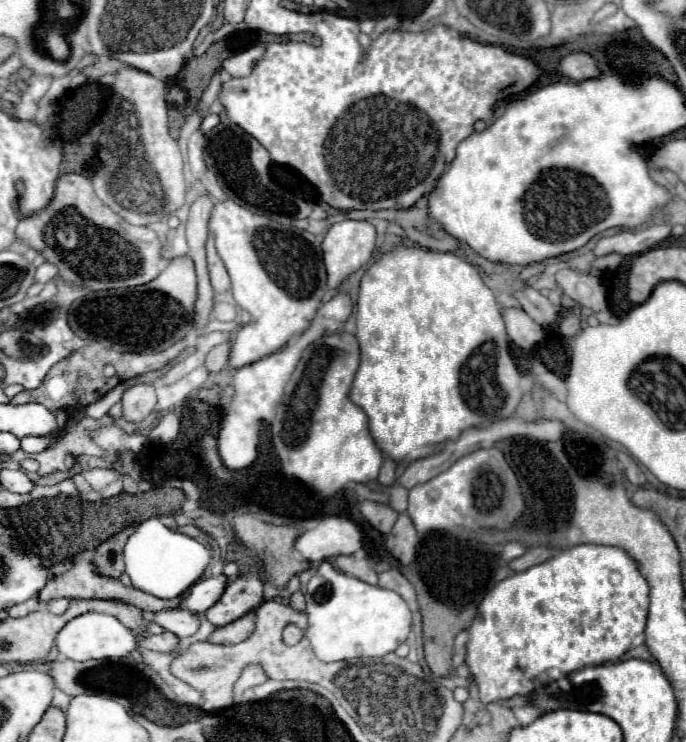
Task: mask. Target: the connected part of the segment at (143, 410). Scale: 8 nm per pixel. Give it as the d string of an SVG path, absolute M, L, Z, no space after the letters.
M135 384L133 388L127 388L123 398L123 418L127 422L141 422L145 420L157 404L157 396L155 396L155 388L149 384Z

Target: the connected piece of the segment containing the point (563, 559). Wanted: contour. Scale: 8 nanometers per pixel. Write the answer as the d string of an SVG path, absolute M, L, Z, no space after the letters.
M597 544L573 546L573 548L557 552L553 558L549 558L543 564L537 564L525 572L519 572L519 574L513 574L513 576L501 580L495 588L491 588L485 594L485 598L479 604L477 616L475 616L473 624L469 626L469 642L467 642L467 660L465 662L469 666L469 672L475 680L475 684L479 686L479 696L485 704L487 702L499 702L499 700L513 698L513 696L527 696L533 690L543 688L543 686L547 686L559 678L565 678L567 674L581 670L585 666L603 664L603 662L617 662L629 650L635 636L639 636L645 630L647 608L649 608L649 584L643 578L637 562L633 562L633 558L625 550L621 550L617 546L597 546Z

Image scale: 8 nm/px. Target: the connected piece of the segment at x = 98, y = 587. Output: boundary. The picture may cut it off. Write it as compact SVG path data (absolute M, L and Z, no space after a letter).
M71 560L71 568L61 572L61 574L55 574L53 578L49 578L49 582L45 584L45 588L39 592L39 600L43 602L49 602L51 598L59 598L59 596L65 596L65 598L119 598L123 602L129 602L129 604L135 604L137 608L141 608L143 612L157 612L157 610L169 610L169 608L175 608L179 604L179 598L171 598L171 600L163 600L163 598L155 598L135 586L127 588L123 586L121 580L117 578L111 578L111 576L103 576L95 570L93 562L85 562L85 560Z

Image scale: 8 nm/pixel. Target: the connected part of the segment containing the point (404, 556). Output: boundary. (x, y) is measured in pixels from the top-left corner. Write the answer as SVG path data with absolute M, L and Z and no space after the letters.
M401 514L399 520L395 522L391 534L387 536L385 546L403 566L407 566L415 560L417 544L419 544L419 536L415 532L415 526L413 526L411 518L407 514Z

